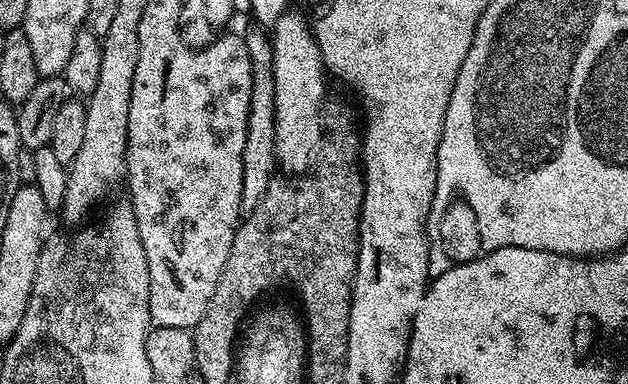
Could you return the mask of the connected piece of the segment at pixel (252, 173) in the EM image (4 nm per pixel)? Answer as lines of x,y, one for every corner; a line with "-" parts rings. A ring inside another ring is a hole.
255,30
259,32
246,33
247,49
249,50
249,62
253,66
253,94
249,102
249,122
245,130
245,154
241,154
241,209
244,213
252,212
257,206
257,202
261,202
261,198
265,198
265,190
269,190
269,182
276,175
277,165
275,163
275,95
273,94
273,50
271,49
271,37
266,31

